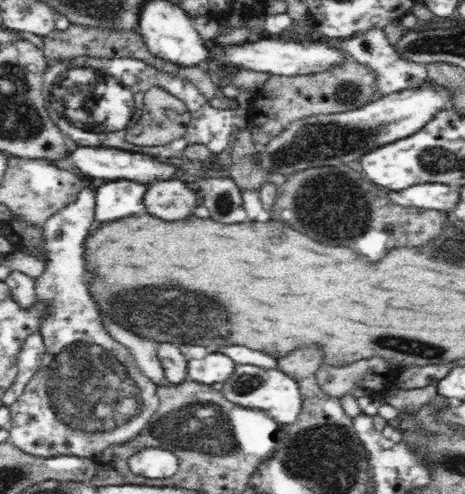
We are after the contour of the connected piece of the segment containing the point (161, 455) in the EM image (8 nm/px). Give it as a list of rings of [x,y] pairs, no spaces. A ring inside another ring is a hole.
[[[150,447],[138,450],[128,459],[130,470],[144,478],[170,478],[179,469],[178,457],[169,450]]]

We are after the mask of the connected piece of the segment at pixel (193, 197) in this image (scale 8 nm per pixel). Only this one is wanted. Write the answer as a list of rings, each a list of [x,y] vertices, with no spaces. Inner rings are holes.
[[[182,177],[150,183],[144,193],[145,213],[168,222],[190,216],[200,194],[189,189]]]

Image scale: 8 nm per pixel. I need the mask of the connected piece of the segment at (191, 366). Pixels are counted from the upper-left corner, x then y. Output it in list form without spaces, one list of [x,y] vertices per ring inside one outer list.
[[[218,351],[209,352],[200,359],[190,359],[187,362],[188,381],[218,387],[234,372],[235,362]]]

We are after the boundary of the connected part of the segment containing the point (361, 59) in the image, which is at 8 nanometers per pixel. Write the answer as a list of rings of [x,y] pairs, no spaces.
[[[371,28],[366,32],[346,39],[330,39],[328,40],[328,45],[338,47],[342,51],[342,54],[346,54],[349,58],[376,72],[377,91],[380,96],[386,96],[386,94],[400,92],[408,88],[420,88],[420,86],[429,82],[426,67],[417,62],[410,62],[405,58],[401,58],[395,52],[394,47],[390,45],[390,41],[388,41],[384,30],[380,28]]]

